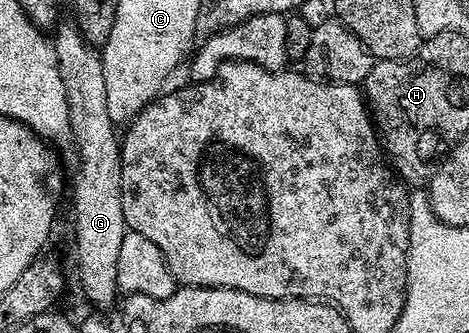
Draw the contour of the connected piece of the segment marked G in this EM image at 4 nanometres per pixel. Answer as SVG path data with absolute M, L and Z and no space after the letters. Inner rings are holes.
M69 17L69 19L62 18L56 25L53 31L54 49L56 51L56 61L59 63L60 78L63 79L64 91L67 95L68 101L68 117L69 128L73 143L76 143L79 151L79 167L75 173L73 181L73 213L75 215L75 235L77 237L75 243L77 245L77 269L79 271L79 283L84 295L89 299L93 305L109 305L112 303L115 295L118 296L118 261L119 252L122 247L123 239L127 232L125 227L125 220L123 219L122 207L122 165L121 165L121 148L117 134L115 135L115 123L110 119L110 112L107 111L107 93L106 93L106 79L103 76L103 67L100 57L100 52L86 40L80 27L78 27L76 20Z

